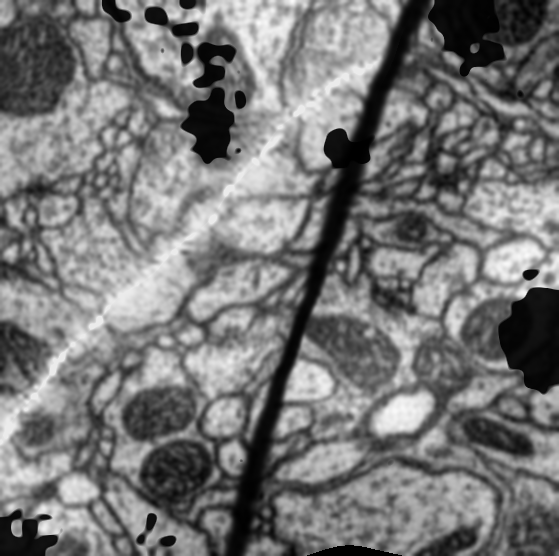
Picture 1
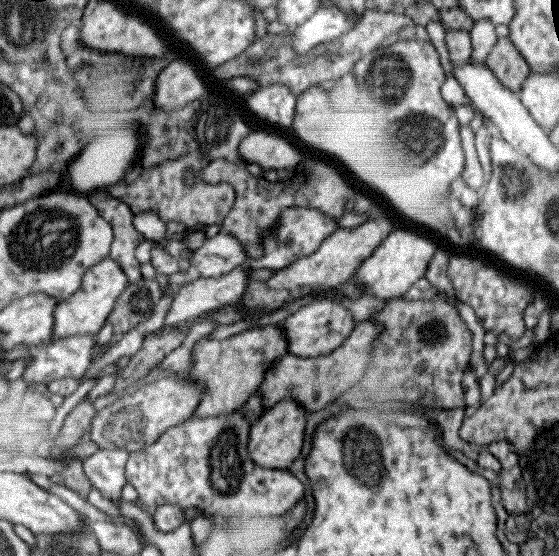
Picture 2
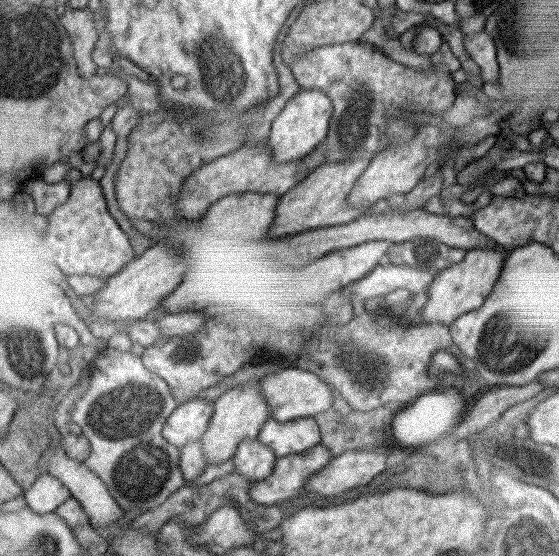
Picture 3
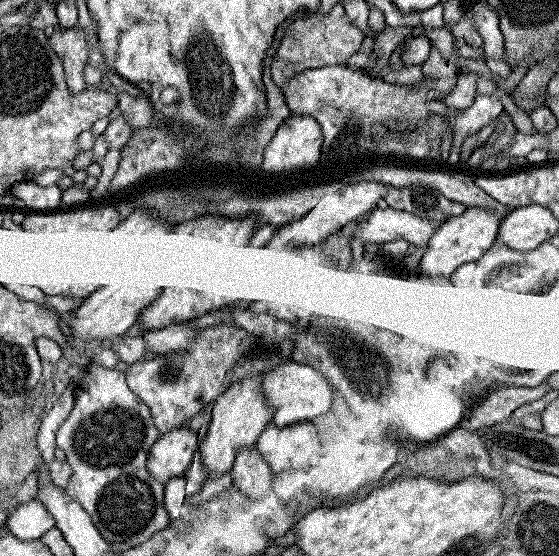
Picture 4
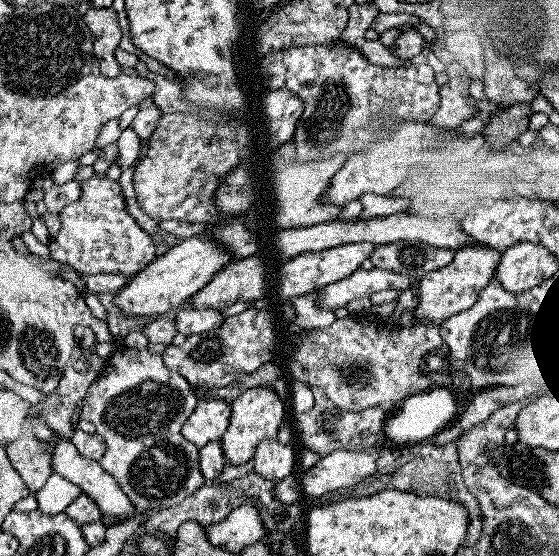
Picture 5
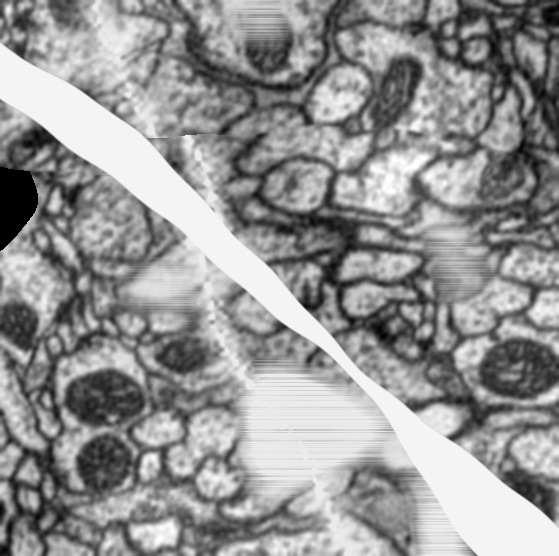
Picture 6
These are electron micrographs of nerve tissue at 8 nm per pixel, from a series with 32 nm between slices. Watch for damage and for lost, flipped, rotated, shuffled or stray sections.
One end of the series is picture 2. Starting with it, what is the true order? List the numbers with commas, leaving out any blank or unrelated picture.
2, 6, 5, 3, 4, 1

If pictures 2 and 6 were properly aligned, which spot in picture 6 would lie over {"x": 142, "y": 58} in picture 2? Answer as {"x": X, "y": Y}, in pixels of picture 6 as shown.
{"x": 355, "y": 517}

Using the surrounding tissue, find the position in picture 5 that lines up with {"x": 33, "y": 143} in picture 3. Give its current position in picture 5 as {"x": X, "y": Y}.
{"x": 47, "y": 142}

